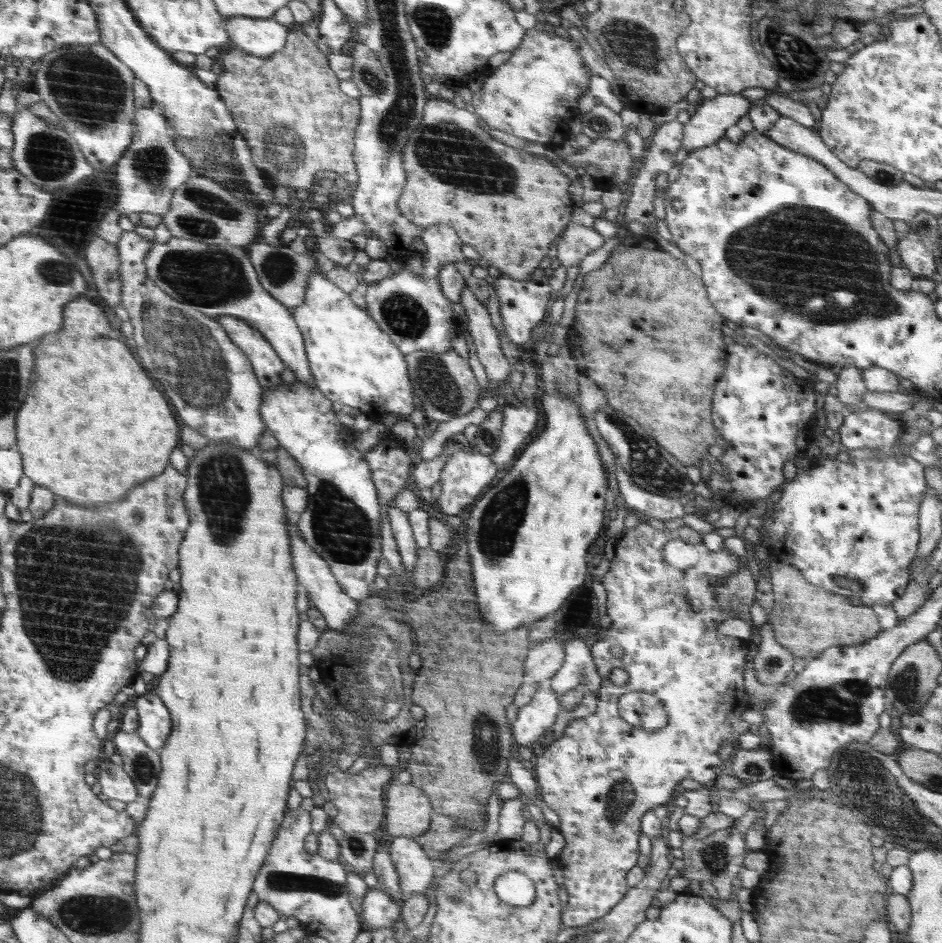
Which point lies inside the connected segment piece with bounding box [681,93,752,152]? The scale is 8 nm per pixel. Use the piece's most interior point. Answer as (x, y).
(708, 124)

